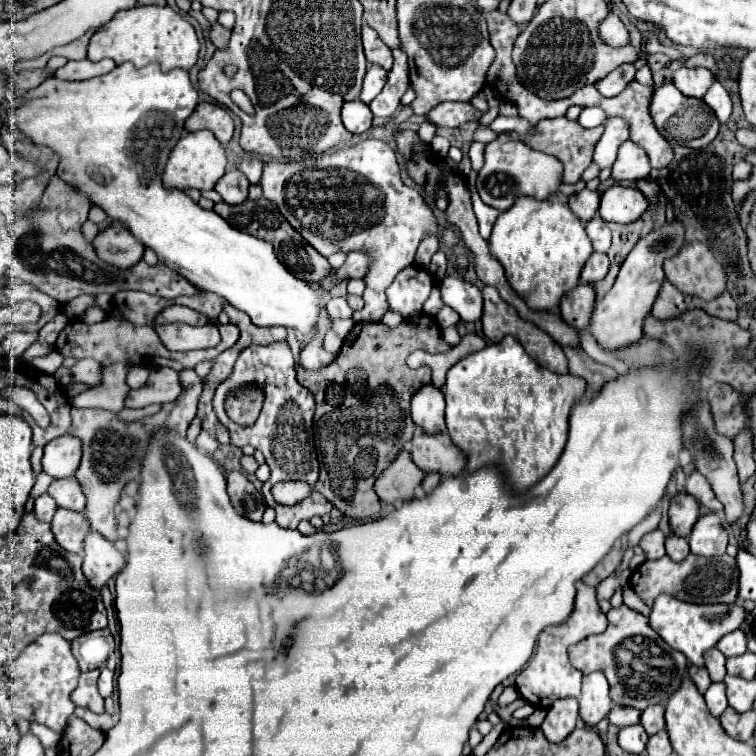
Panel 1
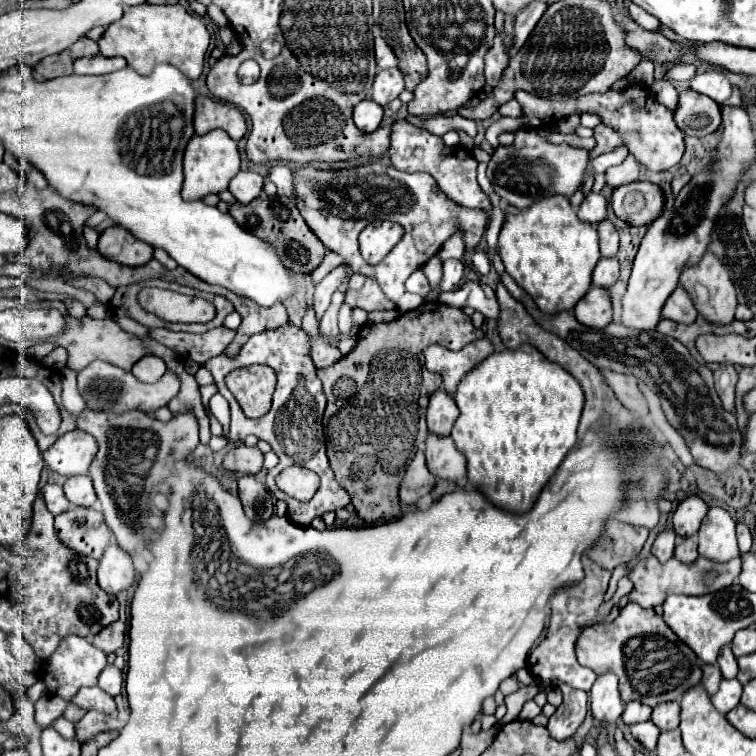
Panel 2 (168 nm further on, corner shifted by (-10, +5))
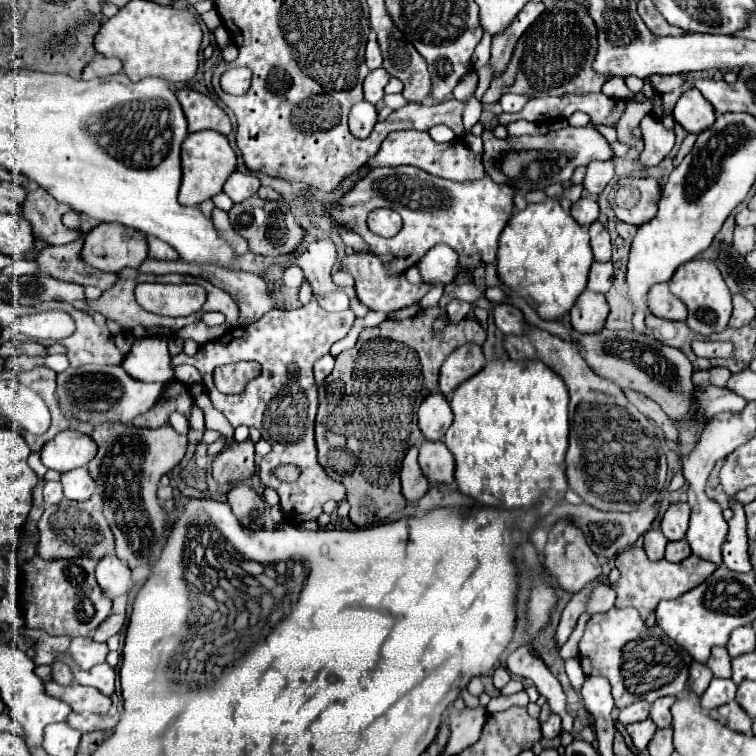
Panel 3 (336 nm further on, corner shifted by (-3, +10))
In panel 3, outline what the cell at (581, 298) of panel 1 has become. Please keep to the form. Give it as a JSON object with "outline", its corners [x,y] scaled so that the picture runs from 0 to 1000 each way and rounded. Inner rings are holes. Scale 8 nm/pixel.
{"outline":[[[771,385],[755,409],[755,430],[763,440],[792,440],[800,433],[806,403],[800,390]]]}

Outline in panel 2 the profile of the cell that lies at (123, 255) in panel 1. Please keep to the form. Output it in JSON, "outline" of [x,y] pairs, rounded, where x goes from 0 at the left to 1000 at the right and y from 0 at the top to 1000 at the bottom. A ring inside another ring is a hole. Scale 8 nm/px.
{"outline":[[[161,299],[140,302],[132,310],[130,331],[138,336],[138,341],[156,344],[164,352],[190,352],[196,344],[201,344],[204,328],[180,312],[175,312]]]}

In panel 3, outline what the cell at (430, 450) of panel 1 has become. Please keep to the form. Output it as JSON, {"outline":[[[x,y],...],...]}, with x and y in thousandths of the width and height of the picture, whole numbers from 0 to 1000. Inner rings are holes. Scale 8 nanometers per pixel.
{"outline":[[[560,583],[554,594],[554,615],[560,628],[567,634],[570,642],[575,639],[599,639],[602,610],[597,597],[583,583]]]}

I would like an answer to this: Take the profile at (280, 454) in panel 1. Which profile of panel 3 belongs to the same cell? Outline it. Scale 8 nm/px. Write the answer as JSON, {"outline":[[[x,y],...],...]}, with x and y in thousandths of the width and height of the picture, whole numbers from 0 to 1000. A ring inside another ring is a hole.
{"outline":[[[417,398],[388,411],[358,409],[343,425],[324,433],[306,433],[295,446],[266,456],[255,472],[245,467],[226,472],[229,483],[250,480],[266,493],[269,509],[282,538],[290,541],[308,565],[340,565],[348,581],[358,586],[356,604],[348,604],[348,612],[343,615],[343,631],[348,642],[356,642],[369,652],[374,681],[388,694],[419,687],[427,679],[430,663],[456,660],[456,644],[448,636],[440,636],[419,612],[419,594],[414,578],[414,560],[419,546],[419,509],[414,504],[414,480],[422,472],[433,470],[446,448],[459,443],[467,430],[467,422],[470,417],[464,409],[451,414],[433,414]],[[316,478],[345,480],[345,496],[329,504],[324,517],[316,522],[290,520],[282,509],[282,488]],[[369,615],[396,615],[396,634],[390,639],[374,639],[372,634],[366,634],[358,620]]]}

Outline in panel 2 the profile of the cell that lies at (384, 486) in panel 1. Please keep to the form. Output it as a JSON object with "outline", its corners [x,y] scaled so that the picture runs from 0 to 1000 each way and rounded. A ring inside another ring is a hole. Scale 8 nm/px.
{"outline":[[[550,598],[548,608],[537,619],[537,627],[529,638],[529,664],[548,667],[553,659],[566,653],[577,640],[577,630],[569,627],[563,616],[561,598]]]}

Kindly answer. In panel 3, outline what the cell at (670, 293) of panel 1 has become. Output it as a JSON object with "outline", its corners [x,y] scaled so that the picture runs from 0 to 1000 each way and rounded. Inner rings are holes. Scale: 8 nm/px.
{"outline":[[[869,374],[864,382],[858,382],[856,390],[856,406],[864,417],[885,425],[906,425],[909,419],[909,406],[885,388],[882,374]]]}

